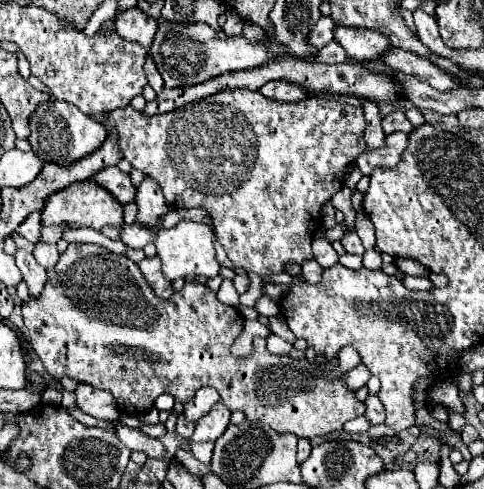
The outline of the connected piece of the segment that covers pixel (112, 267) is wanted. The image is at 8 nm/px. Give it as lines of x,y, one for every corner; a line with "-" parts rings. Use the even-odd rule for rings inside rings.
70,243
66,253
60,255
60,261
58,261
58,269
54,269
54,273
48,273
48,281
46,281
46,289
42,291
42,297
38,301
30,301
28,303
22,303
22,315
24,315
24,325
28,329
28,335
30,335
30,345
34,349
34,353
40,357
40,361
44,363
46,367
46,373
60,381
62,377
72,377
80,383
88,383
96,389
106,389
112,393
112,397
116,399
118,403
118,409
122,413
128,413
128,415
144,415
148,409
154,407
154,401
158,395
162,393
168,393
172,395
176,401
182,401
182,403
188,403
190,399
194,399
194,393
200,389
200,387
214,387
218,393
220,393
220,399
224,401
224,405
230,409
230,411
242,411
246,415
248,421
262,421
266,425
270,425
276,433
292,433
296,437
322,437
322,435
328,435
332,431
340,431
342,425
358,415
364,415
364,403
360,403
352,391
346,389
344,381
338,377
334,381
326,381
322,377
322,371
320,367
316,365
310,365
306,359
292,359
288,355
280,357
280,355
270,355
266,351
266,339
262,337
254,337
254,355
248,357
248,359
236,359
232,357
230,353
230,345
234,343
234,339
244,331
244,317
238,309
234,307
228,307
224,303
220,303
216,299
216,293
210,291
208,287
204,287
202,283
194,283
194,281
188,281
184,285
184,289
180,291
180,297
178,295
172,295
172,299
160,299
152,293
150,285
146,285
146,281
142,281
142,273
138,273
138,267
136,263
132,263
130,259
112,259
112,255
106,251
106,257
98,257
98,249
96,245
84,245
84,243
-
136,307
154,307
152,315
146,315
146,311
142,309
140,313
136,313

